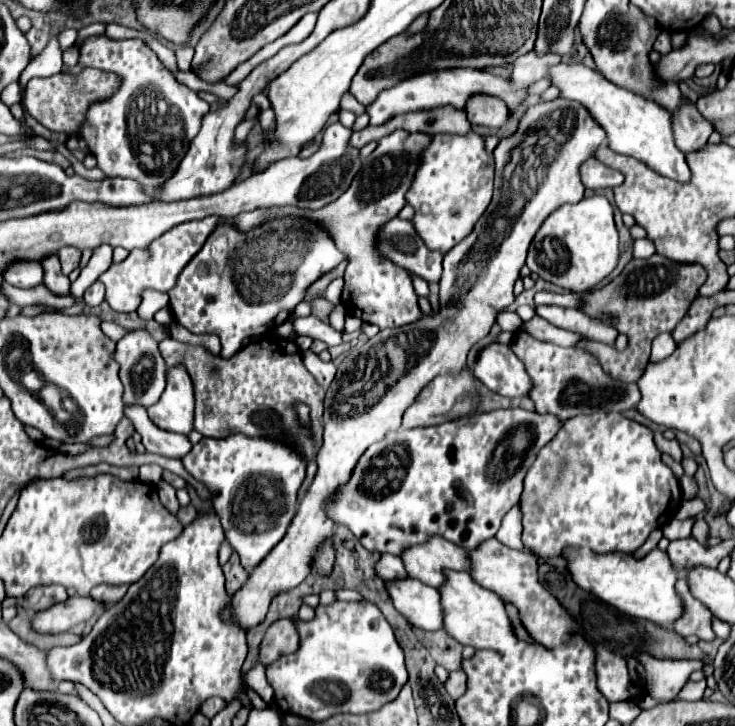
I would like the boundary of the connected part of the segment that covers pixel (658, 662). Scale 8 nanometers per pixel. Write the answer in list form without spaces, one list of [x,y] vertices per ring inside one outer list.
[[[633,653],[633,659],[637,659],[647,675],[645,687],[649,689],[649,695],[659,703],[673,701],[683,685],[687,683],[689,675],[697,669],[701,669],[699,661],[671,661],[671,659],[653,659],[651,655]]]

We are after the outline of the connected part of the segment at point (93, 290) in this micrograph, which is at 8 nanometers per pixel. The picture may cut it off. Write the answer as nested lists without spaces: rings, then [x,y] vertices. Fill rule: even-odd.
[[[95,281],[87,291],[85,291],[85,305],[87,307],[97,307],[97,305],[101,305],[103,303],[103,295],[105,295],[105,287],[103,287],[103,283],[99,283],[99,281]]]

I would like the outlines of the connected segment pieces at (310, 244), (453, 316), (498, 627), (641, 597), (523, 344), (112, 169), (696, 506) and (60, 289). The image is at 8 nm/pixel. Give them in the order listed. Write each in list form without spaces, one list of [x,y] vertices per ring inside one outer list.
[[[273,217],[251,231],[239,231],[233,223],[221,223],[207,237],[203,249],[181,271],[177,285],[169,291],[169,309],[175,323],[191,333],[219,335],[219,339],[225,341],[225,357],[231,357],[243,347],[245,339],[261,337],[275,325],[285,323],[295,305],[305,297],[307,289],[341,261],[345,261],[345,253],[337,249],[329,231],[319,221],[307,217]]]
[[[555,99],[549,103],[539,103],[527,109],[525,117],[519,123],[519,129],[513,137],[503,139],[497,149],[493,151],[495,155],[495,193],[493,201],[489,203],[487,211],[481,215],[479,223],[473,227],[473,231],[457,243],[453,249],[445,253],[443,259],[443,277],[441,277],[441,311],[435,313],[435,317],[423,317],[411,325],[397,327],[397,329],[383,329],[379,331],[373,339],[369,339],[361,349],[355,349],[351,355],[343,359],[343,363],[337,369],[337,375],[333,383],[327,389],[325,397],[325,415],[323,415],[323,427],[325,427],[325,437],[323,437],[323,447],[317,453],[317,475],[307,489],[297,515],[293,517],[287,535],[277,543],[277,547],[253,569],[251,577],[247,583],[241,587],[231,597],[231,613],[237,617],[239,625],[243,629],[253,627],[265,619],[269,601],[273,595],[281,591],[289,591],[297,587],[309,573],[311,573],[311,559],[317,551],[317,545],[333,535],[333,521],[325,515],[323,503],[325,499],[351,477],[351,471],[357,463],[357,459],[363,455],[363,451],[385,437],[389,429],[399,429],[401,427],[401,417],[403,411],[415,401],[419,391],[437,375],[443,373],[457,373],[471,349],[473,343],[483,339],[497,313],[501,309],[507,309],[513,301],[513,285],[519,279],[519,271],[525,265],[527,257],[527,247],[545,221],[545,217],[561,207],[563,203],[577,203],[583,197],[583,183],[579,177],[579,167],[585,163],[589,157],[593,157],[593,151],[607,141],[607,135],[599,123],[595,123],[593,117],[585,111],[585,107],[577,101],[569,99]]]
[[[445,571],[445,575],[447,581],[439,589],[441,603],[445,607],[445,631],[451,633],[451,637],[455,637],[461,645],[505,653],[505,647],[513,645],[517,639],[505,611],[505,603],[493,591],[475,583],[469,573]]]
[[[567,549],[565,557],[569,561],[569,571],[575,583],[581,589],[597,595],[601,601],[617,607],[617,611],[621,611],[623,615],[651,621],[665,629],[673,629],[673,623],[681,619],[685,605],[675,589],[679,571],[665,551],[653,549],[643,559],[635,559],[633,555],[621,553],[597,555],[589,549]]]
[[[517,331],[509,347],[525,363],[533,379],[533,391],[529,397],[535,403],[535,411],[541,415],[549,413],[565,421],[573,415],[589,415],[599,409],[621,413],[633,409],[641,401],[637,383],[617,383],[605,375],[599,359],[581,347],[559,347],[555,343],[539,341],[525,331]]]
[[[105,35],[89,37],[85,45],[81,45],[79,63],[83,67],[115,71],[123,77],[121,89],[111,99],[89,107],[79,135],[89,143],[97,167],[105,171],[107,177],[133,179],[153,197],[157,189],[173,177],[173,171],[177,171],[191,139],[199,133],[201,117],[209,111],[209,103],[199,99],[189,87],[177,83],[141,39],[113,41]]]
[[[689,499],[689,501],[683,501],[679,511],[677,511],[677,519],[689,519],[689,517],[697,517],[705,511],[705,503],[701,499]]]
[[[51,255],[51,257],[45,257],[41,261],[43,269],[45,269],[45,287],[49,291],[53,291],[55,295],[69,295],[69,287],[71,287],[71,281],[69,277],[65,277],[61,273],[61,267],[59,267],[59,257],[57,255]]]

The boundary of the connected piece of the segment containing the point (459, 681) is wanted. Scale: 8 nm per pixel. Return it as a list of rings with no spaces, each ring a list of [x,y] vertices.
[[[453,671],[449,675],[445,687],[453,699],[459,699],[467,691],[467,675],[463,671]]]

